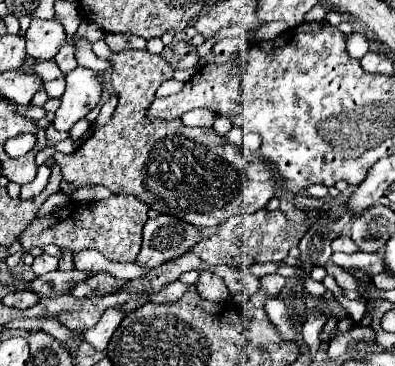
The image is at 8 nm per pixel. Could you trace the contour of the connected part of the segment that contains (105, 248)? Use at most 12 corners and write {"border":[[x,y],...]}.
{"border":[[129,195],[71,201],[35,217],[23,249],[95,249],[133,263],[147,205]]}

